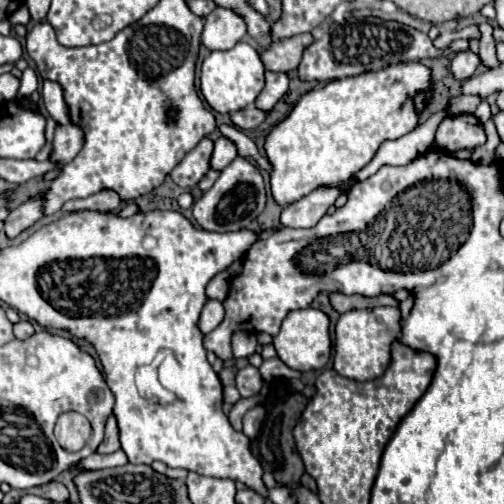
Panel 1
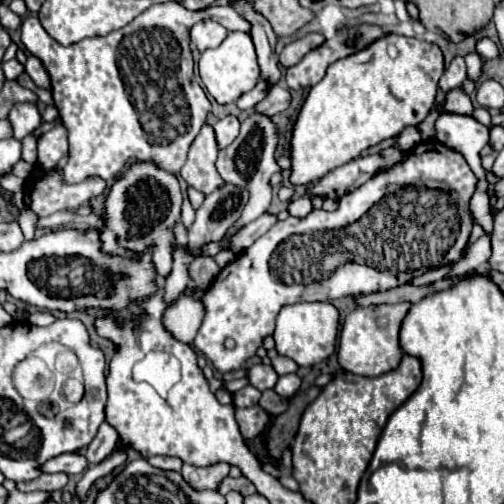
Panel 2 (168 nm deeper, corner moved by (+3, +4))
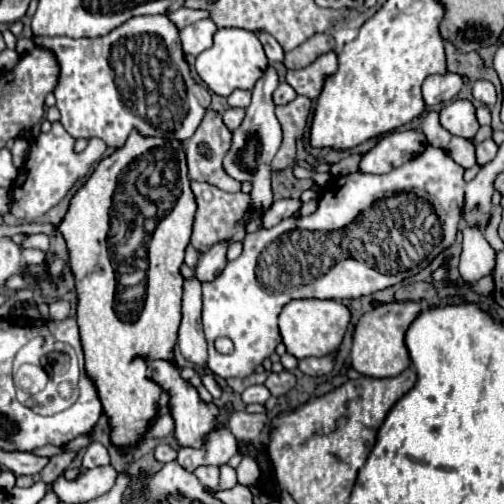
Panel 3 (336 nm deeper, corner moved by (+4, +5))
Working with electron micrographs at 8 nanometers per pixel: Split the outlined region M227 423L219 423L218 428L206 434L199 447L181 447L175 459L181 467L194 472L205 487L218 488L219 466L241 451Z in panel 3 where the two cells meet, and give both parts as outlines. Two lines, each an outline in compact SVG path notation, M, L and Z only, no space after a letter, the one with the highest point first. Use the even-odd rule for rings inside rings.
M219 423L218 428L206 434L199 447L181 447L175 461L190 472L204 465L219 468L228 464L228 460L241 451L240 447L228 424Z
M200 466L193 471L196 478L199 479L205 487L218 488L219 484L219 468L216 466Z

